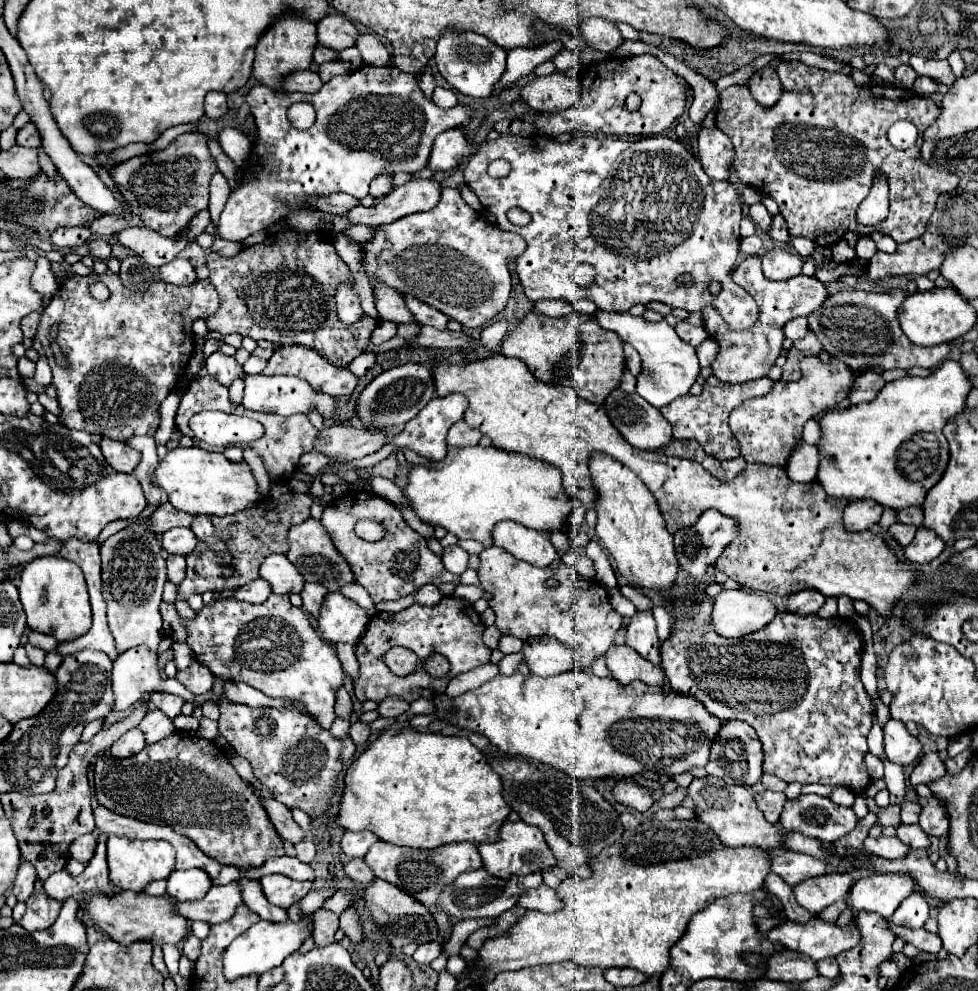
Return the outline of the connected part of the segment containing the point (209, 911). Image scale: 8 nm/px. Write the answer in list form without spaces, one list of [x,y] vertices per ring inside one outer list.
[[[228,883],[222,887],[212,887],[204,899],[196,901],[174,901],[174,911],[184,913],[186,919],[194,921],[206,921],[206,923],[220,923],[228,921],[236,907],[242,903],[240,897],[240,885],[238,883]]]

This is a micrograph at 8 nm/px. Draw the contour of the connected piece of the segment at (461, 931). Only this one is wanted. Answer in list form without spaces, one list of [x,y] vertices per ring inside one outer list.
[[[460,919],[456,925],[454,925],[454,931],[452,931],[452,937],[446,945],[446,951],[448,955],[458,955],[460,953],[460,947],[464,945],[464,941],[478,929],[482,927],[490,927],[492,921],[496,919]]]

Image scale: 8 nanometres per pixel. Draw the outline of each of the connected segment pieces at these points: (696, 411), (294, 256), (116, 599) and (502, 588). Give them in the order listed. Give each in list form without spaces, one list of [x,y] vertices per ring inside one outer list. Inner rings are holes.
[[[710,375],[698,397],[694,395],[678,397],[676,401],[672,401],[672,405],[666,405],[660,411],[666,417],[666,421],[672,425],[672,439],[692,439],[698,441],[708,455],[716,455],[716,459],[734,459],[740,455],[740,445],[730,431],[728,417],[740,403],[744,403],[750,397],[760,397],[768,389],[772,389],[772,379],[768,377],[748,381],[748,383],[728,385]]]
[[[296,229],[278,231],[266,241],[240,251],[236,257],[222,257],[218,253],[210,253],[208,263],[210,281],[220,295],[220,309],[212,317],[208,317],[206,325],[210,331],[218,331],[222,335],[238,333],[248,335],[252,339],[266,339],[276,345],[304,345],[314,349],[320,357],[324,357],[334,367],[348,367],[352,359],[362,355],[370,343],[370,335],[378,325],[378,319],[364,315],[358,323],[346,325],[336,317],[336,289],[340,281],[348,281],[352,277],[348,265],[338,257],[334,243],[322,233],[308,233],[306,237],[298,237]]]
[[[140,519],[120,533],[112,535],[100,547],[102,553],[102,593],[108,603],[108,625],[116,639],[120,653],[148,645],[158,649],[162,633],[162,617],[158,605],[162,601],[162,589],[166,583],[166,561],[160,557],[160,541],[154,533],[148,533],[144,525],[150,519]]]
[[[488,547],[480,553],[478,577],[482,587],[492,595],[488,601],[496,613],[496,627],[502,635],[512,635],[522,641],[534,635],[550,635],[574,651],[574,669],[586,671],[590,665],[608,651],[612,645],[612,633],[622,627],[622,615],[608,603],[608,593],[592,579],[584,579],[576,567],[560,565],[556,569],[538,569],[524,561],[516,561],[500,547]],[[544,575],[554,575],[560,587],[548,589]]]

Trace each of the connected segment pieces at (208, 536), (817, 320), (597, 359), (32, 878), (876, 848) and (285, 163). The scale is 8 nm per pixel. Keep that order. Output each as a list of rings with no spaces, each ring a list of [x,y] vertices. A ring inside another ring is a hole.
[[[208,515],[194,517],[190,529],[194,531],[194,535],[200,541],[208,541],[208,545],[212,545],[212,549],[224,549],[224,545],[216,545],[216,541],[212,541],[212,523],[210,523],[210,517]]]
[[[888,289],[880,293],[842,291],[830,295],[820,311],[808,315],[808,329],[820,337],[820,343],[830,353],[830,357],[840,357],[840,361],[844,361],[852,369],[862,369],[866,365],[880,365],[884,369],[938,367],[948,357],[948,343],[934,345],[932,349],[912,345],[908,337],[900,333],[900,325],[896,321],[896,309],[902,305],[902,301],[902,289]]]
[[[530,311],[502,341],[502,353],[506,357],[522,359],[536,379],[544,383],[568,385],[578,393],[578,397],[598,405],[602,405],[604,397],[620,383],[620,377],[624,373],[622,347],[624,343],[620,337],[616,337],[616,333],[600,329],[594,315],[582,315],[578,311],[572,311],[560,319]]]
[[[24,861],[18,869],[16,883],[14,883],[16,899],[26,901],[34,891],[34,883],[36,883],[36,869],[32,869],[32,865],[28,865],[28,861]]]
[[[880,835],[878,839],[866,837],[864,851],[870,853],[870,855],[884,857],[884,859],[900,859],[900,857],[904,857],[908,853],[908,845],[904,845],[898,837]]]
[[[366,65],[360,71],[334,77],[328,81],[320,93],[274,93],[264,85],[256,85],[246,95],[250,113],[256,119],[258,139],[254,145],[254,155],[262,169],[250,169],[250,177],[244,175],[238,189],[230,193],[230,199],[220,215],[218,231],[226,241],[244,241],[256,231],[266,231],[274,223],[286,219],[286,215],[300,205],[302,195],[330,195],[330,193],[348,193],[356,199],[368,195],[368,185],[378,175],[394,175],[400,171],[418,173],[428,165],[434,139],[454,127],[468,125],[474,117],[474,111],[466,105],[456,105],[450,109],[438,107],[434,101],[426,99],[418,81],[412,73],[404,73],[398,67],[370,67]],[[298,101],[314,101],[316,123],[308,131],[300,131],[290,125],[286,111]]]

